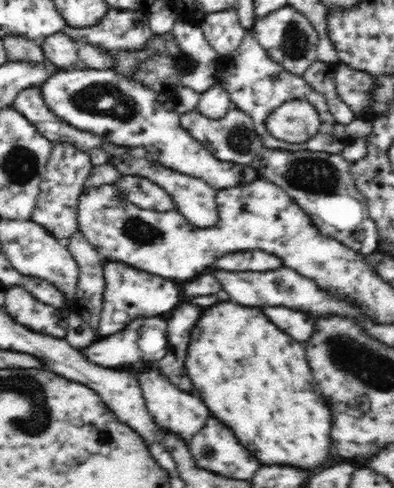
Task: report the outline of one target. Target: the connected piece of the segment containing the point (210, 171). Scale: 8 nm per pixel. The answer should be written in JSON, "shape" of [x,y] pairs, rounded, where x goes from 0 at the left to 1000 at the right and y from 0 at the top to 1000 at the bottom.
{"shape":[[[195,141],[188,145],[137,148],[117,168],[102,174],[102,197],[112,213],[157,248],[185,262],[249,275],[266,289],[307,301],[368,303],[398,336],[416,338],[447,352],[515,367],[543,389],[609,381],[657,365],[650,346],[596,332],[569,332],[548,324],[508,289],[500,289],[464,258],[457,258],[457,232],[447,227],[444,209],[431,191],[396,189],[383,178],[332,160],[317,160],[287,143]]]}

